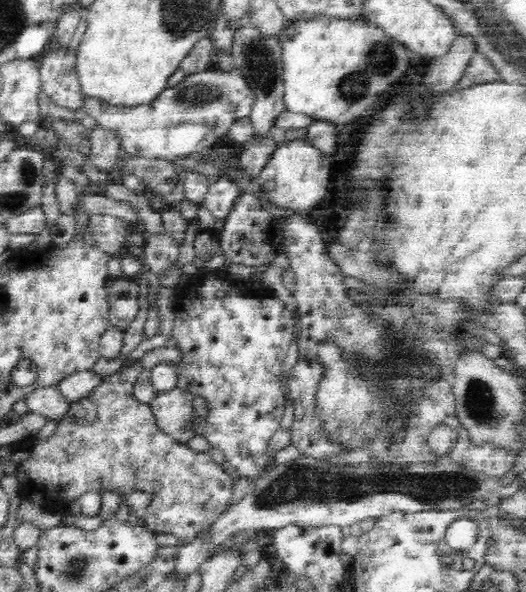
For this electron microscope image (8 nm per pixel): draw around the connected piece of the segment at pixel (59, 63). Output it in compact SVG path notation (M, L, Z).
M54 46L50 50L46 49L46 54L40 58L43 92L65 107L83 106L91 97L82 90L82 83L76 71L75 55L66 47Z

